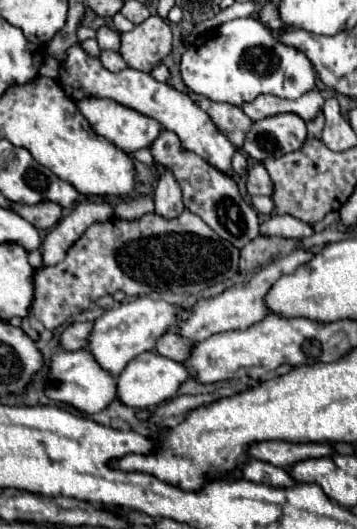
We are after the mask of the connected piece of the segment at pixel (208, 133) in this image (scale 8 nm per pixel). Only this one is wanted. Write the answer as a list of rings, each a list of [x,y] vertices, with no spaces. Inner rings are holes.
[[[73,44],[67,48],[67,58],[59,64],[57,82],[61,84],[65,96],[69,96],[73,102],[79,102],[83,98],[93,98],[93,96],[109,98],[109,100],[119,102],[121,106],[127,106],[127,108],[143,114],[143,116],[155,118],[165,130],[175,132],[187,150],[199,154],[203,160],[207,160],[221,172],[231,172],[231,156],[237,148],[233,148],[233,144],[229,144],[229,140],[225,140],[225,136],[221,136],[221,132],[217,132],[217,128],[209,120],[209,116],[201,108],[197,108],[189,100],[187,94],[175,90],[169,84],[157,82],[151,74],[139,72],[133,68],[125,68],[125,70],[113,74],[109,70],[103,70],[99,58],[85,52],[81,48],[81,44]]]

